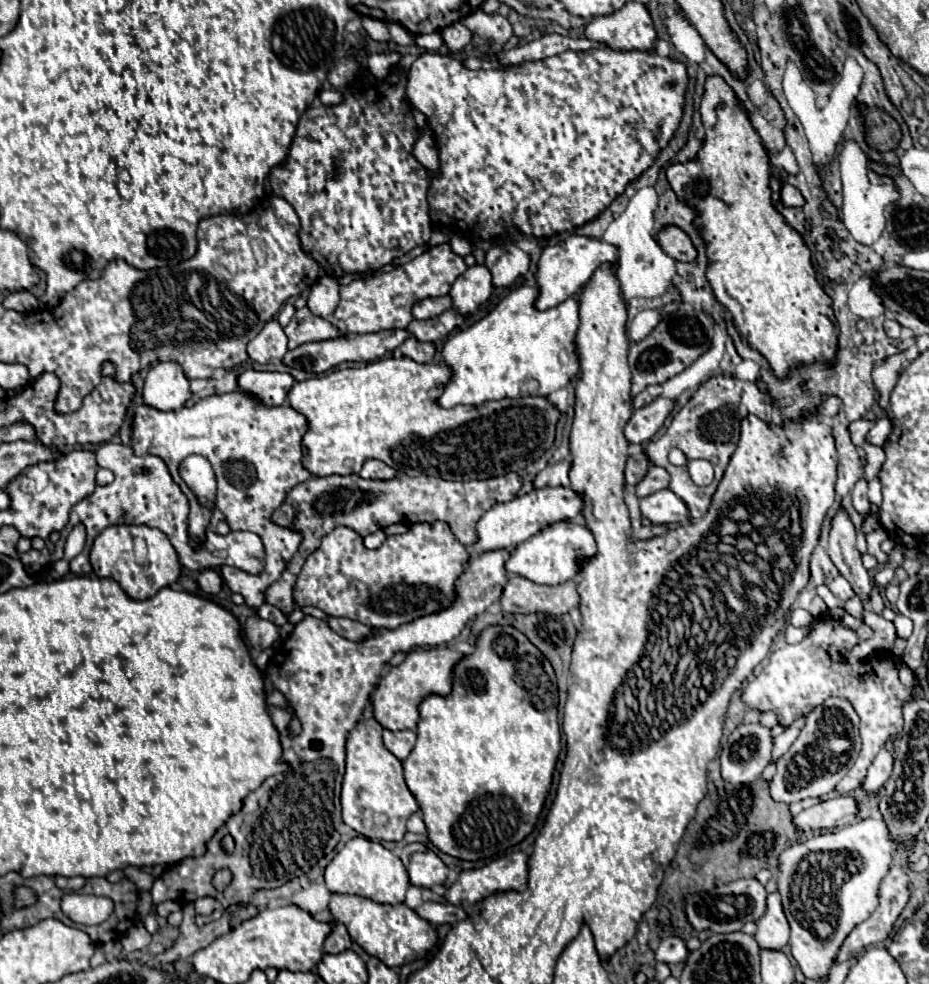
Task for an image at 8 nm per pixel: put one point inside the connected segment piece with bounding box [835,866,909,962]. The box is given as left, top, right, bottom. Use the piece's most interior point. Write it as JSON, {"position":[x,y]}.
{"position":[893,893]}

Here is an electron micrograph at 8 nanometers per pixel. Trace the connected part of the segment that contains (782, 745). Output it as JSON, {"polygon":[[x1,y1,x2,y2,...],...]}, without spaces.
{"polygon":[[799,716,799,718,795,718,793,720,793,724,781,734,781,736,777,736,775,738,775,748,773,748,773,760,779,760,785,752,787,752,787,748,793,744,793,740,799,736,799,732,801,732,801,728,803,728,803,724,805,724,805,716]]}

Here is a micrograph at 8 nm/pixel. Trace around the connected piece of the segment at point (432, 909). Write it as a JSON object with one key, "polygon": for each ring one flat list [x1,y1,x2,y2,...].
{"polygon":[[423,902,421,906,415,908,415,912,433,926,455,924,457,920,463,920,467,916,463,908,457,908,453,904,443,904,443,902]]}

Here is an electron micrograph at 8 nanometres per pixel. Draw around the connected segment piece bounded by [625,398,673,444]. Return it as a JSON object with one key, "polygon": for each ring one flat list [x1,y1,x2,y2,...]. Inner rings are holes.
{"polygon":[[657,398,655,402,647,404,633,412,631,420,625,426,625,436,629,444,643,444,651,440,651,436,663,426,667,414,671,412,673,402,667,398]]}

